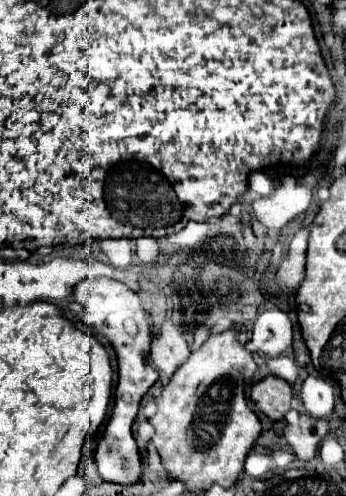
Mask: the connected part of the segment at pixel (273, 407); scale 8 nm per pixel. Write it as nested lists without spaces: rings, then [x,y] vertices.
[[[267,376],[253,383],[251,390],[251,400],[255,406],[269,418],[281,420],[281,416],[273,414],[285,414],[291,410],[291,400],[293,400],[293,386],[277,376]]]

